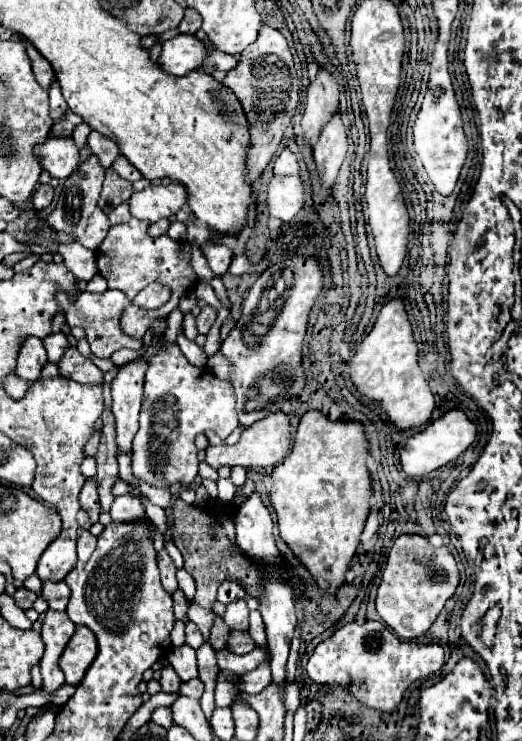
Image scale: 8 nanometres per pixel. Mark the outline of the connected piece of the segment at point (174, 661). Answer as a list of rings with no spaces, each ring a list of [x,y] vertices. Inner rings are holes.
[[[183,644],[183,646],[179,646],[179,648],[171,648],[169,654],[167,654],[167,660],[171,662],[171,666],[175,668],[175,672],[179,674],[179,678],[181,678],[183,682],[199,676],[195,650],[191,650],[191,646]]]

